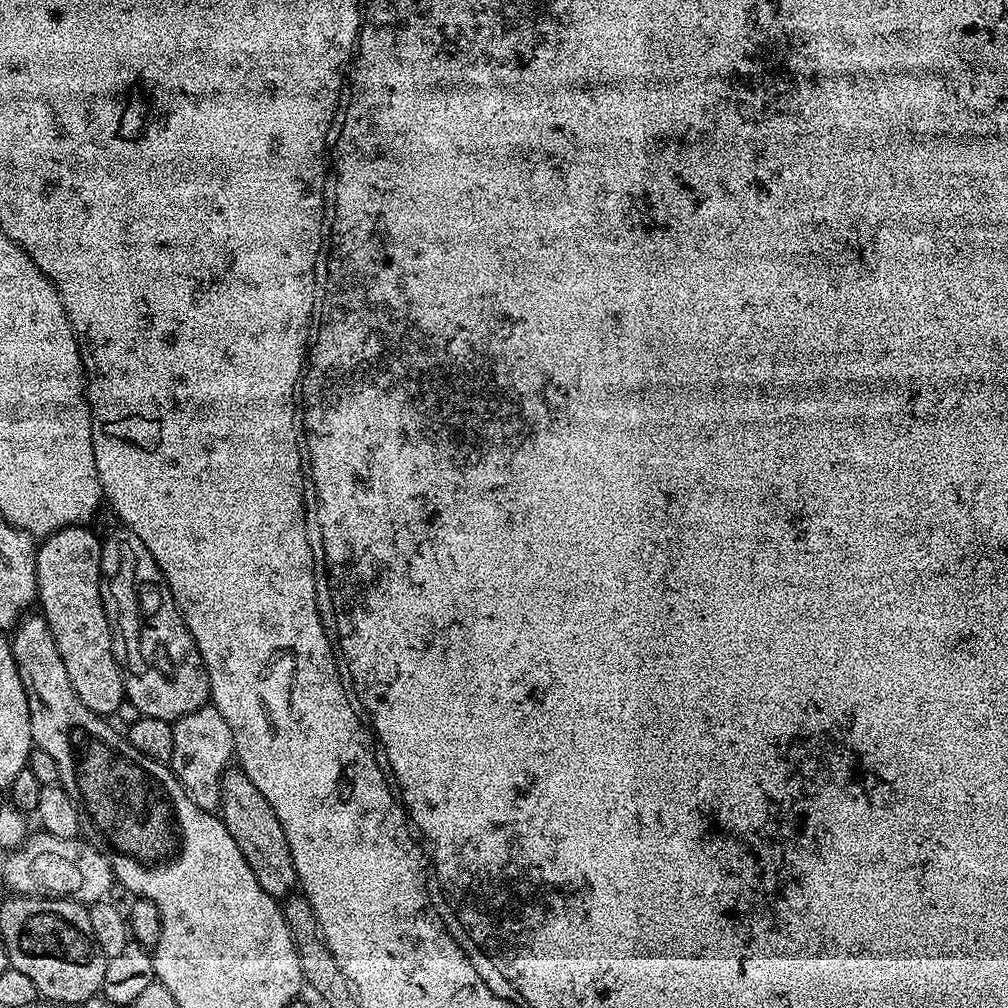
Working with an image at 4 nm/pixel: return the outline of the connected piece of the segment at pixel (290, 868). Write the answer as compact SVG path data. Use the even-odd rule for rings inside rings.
M229 766L220 778L220 807L218 815L224 821L226 830L230 830L230 838L238 842L238 850L242 850L242 858L254 870L254 878L258 878L258 886L266 890L266 894L284 898L297 887L296 869L292 864L290 844L286 842L286 834L282 830L282 822L278 822L278 814L262 798L262 790L250 782L250 778L239 766Z

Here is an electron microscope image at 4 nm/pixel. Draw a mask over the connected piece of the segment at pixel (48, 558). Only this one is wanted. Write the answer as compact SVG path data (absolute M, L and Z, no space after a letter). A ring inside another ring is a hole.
M77 526L63 528L43 537L36 550L36 594L38 608L44 621L50 626L52 644L58 646L58 654L62 654L62 662L66 666L66 675L70 678L70 686L74 686L74 694L95 716L115 717L118 706L125 700L124 674L120 663L116 660L114 647L114 630L108 621L108 609L102 598L100 589L100 546L101 537L91 532L91 527Z

